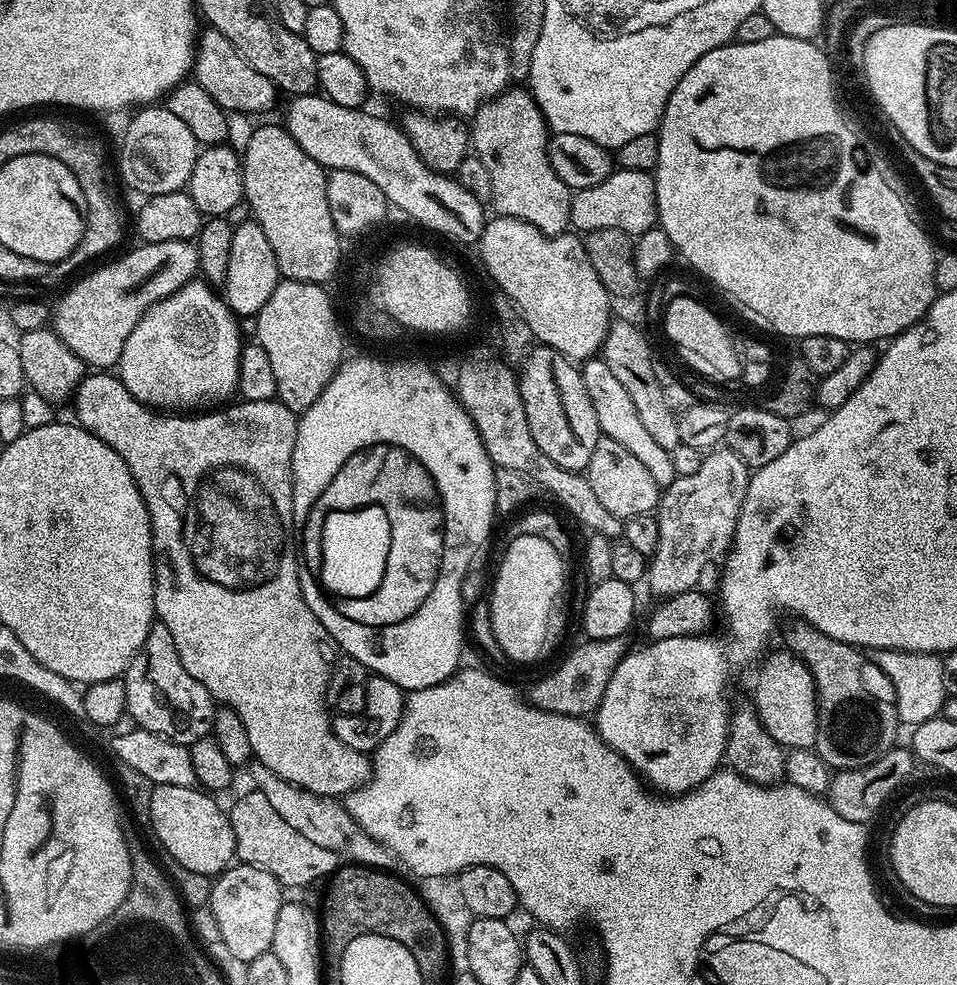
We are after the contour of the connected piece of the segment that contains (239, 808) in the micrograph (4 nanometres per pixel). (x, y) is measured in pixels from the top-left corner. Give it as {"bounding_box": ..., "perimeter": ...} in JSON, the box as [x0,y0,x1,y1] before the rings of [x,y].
{"bounding_box":[228,790,338,889],"perimeter":[[[249,790],[245,796],[238,797],[230,807],[228,821],[234,830],[235,859],[241,864],[266,870],[266,874],[274,874],[276,881],[285,889],[304,888],[315,880],[323,881],[331,877],[338,867],[338,854],[334,850],[314,846],[310,838],[286,826],[286,822],[282,822],[282,817],[270,807],[270,801],[261,792]]]}

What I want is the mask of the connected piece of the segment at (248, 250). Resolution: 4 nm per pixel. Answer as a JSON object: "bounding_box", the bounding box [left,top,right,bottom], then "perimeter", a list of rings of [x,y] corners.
{"bounding_box":[222,222,282,318],"perimeter":[[[255,222],[247,223],[237,223],[230,233],[232,241],[228,244],[228,269],[224,272],[222,295],[237,317],[255,318],[262,306],[266,306],[270,294],[274,294],[282,277],[274,258],[274,250],[270,250],[270,242],[266,242],[266,234],[262,234],[262,226]]]}

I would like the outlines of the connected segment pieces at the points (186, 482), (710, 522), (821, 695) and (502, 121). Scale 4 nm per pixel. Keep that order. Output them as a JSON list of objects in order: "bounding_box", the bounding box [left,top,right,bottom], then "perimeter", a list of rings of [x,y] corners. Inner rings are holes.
[{"bounding_box":[74,370,370,798],"perimeter":[[[96,370],[91,374],[85,375],[84,379],[81,380],[80,384],[76,387],[74,393],[74,401],[75,400],[75,423],[85,428],[86,431],[93,432],[98,438],[102,438],[102,442],[106,442],[106,446],[110,446],[110,450],[114,450],[118,454],[118,458],[122,458],[122,462],[126,462],[126,466],[130,470],[130,474],[134,478],[134,482],[142,494],[142,498],[146,502],[146,510],[150,514],[150,526],[152,527],[152,561],[154,562],[154,606],[156,607],[156,620],[164,624],[166,630],[170,630],[170,635],[174,637],[174,646],[178,650],[178,658],[182,658],[182,666],[186,666],[186,674],[190,674],[190,678],[198,678],[198,682],[202,682],[202,686],[206,686],[206,690],[212,696],[213,701],[219,702],[223,707],[232,708],[238,714],[238,718],[242,718],[242,722],[246,725],[246,735],[250,738],[253,757],[255,757],[259,763],[266,765],[270,770],[274,770],[274,774],[278,774],[278,778],[286,778],[286,782],[290,782],[299,788],[304,788],[316,796],[343,798],[347,796],[348,793],[355,792],[356,789],[361,788],[361,786],[367,782],[370,775],[369,757],[358,750],[350,750],[350,746],[345,746],[343,742],[338,742],[338,738],[332,729],[332,716],[330,715],[330,709],[328,707],[328,683],[332,677],[332,671],[336,669],[338,645],[335,638],[326,630],[326,626],[322,626],[322,622],[318,622],[314,610],[310,610],[310,606],[302,594],[302,586],[300,585],[300,570],[302,564],[298,559],[298,526],[294,522],[294,490],[292,489],[292,459],[294,458],[294,442],[296,441],[296,425],[298,423],[297,413],[291,412],[286,405],[275,399],[244,400],[243,402],[239,402],[240,404],[233,403],[231,406],[224,406],[219,410],[208,410],[203,414],[161,414],[159,411],[149,408],[148,405],[137,402],[134,398],[134,394],[130,394],[130,390],[126,390],[126,386],[121,382],[119,375],[113,374],[108,370]]]},{"bounding_box":[646,446,750,598],"perimeter":[[[722,446],[704,456],[697,473],[677,476],[668,488],[663,489],[660,507],[656,511],[659,522],[658,546],[647,563],[646,575],[646,584],[649,584],[658,598],[667,598],[695,589],[699,585],[697,582],[704,568],[719,557],[721,559],[729,551],[736,535],[738,514],[741,513],[750,480],[748,465],[744,464],[733,451]]]},{"bounding_box":[783,622,900,769],"perimeter":[[[792,622],[784,628],[783,647],[792,652],[810,670],[816,687],[816,706],[818,708],[818,734],[814,751],[829,769],[861,768],[886,754],[897,743],[897,732],[900,726],[900,715],[893,699],[892,685],[888,683],[886,674],[878,670],[875,662],[870,662],[863,651],[855,644],[837,642],[818,629],[803,622]],[[867,700],[884,700],[877,708],[840,708],[843,704],[864,704]]]},{"bounding_box":[470,86,573,236],"perimeter":[[[509,86],[503,92],[499,92],[493,100],[485,100],[476,112],[475,116],[470,120],[470,148],[475,156],[482,162],[482,166],[486,166],[486,171],[490,173],[490,190],[492,198],[491,207],[496,207],[495,211],[501,216],[509,216],[510,218],[518,218],[522,222],[530,222],[530,226],[534,226],[538,230],[542,230],[542,234],[547,236],[562,236],[569,231],[572,219],[570,218],[570,206],[572,205],[573,189],[566,186],[566,182],[562,182],[562,178],[558,178],[558,174],[554,174],[554,168],[550,166],[550,158],[548,157],[548,138],[550,129],[544,121],[544,115],[538,105],[536,99],[532,96],[531,91],[527,87],[515,88]]]}]

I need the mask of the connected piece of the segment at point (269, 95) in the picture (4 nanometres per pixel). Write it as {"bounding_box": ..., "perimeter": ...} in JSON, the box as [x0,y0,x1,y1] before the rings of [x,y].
{"bounding_box":[194,26,278,116],"perimeter":[[[211,26],[205,27],[205,32],[203,29],[198,36],[194,81],[228,114],[245,112],[248,116],[256,116],[259,112],[268,112],[275,106],[278,97],[276,84],[270,82],[266,74],[258,74],[258,70],[254,70],[254,66],[250,66],[250,62],[246,62],[238,50],[234,50],[230,38],[218,34],[218,30]]]}

